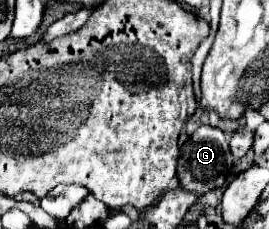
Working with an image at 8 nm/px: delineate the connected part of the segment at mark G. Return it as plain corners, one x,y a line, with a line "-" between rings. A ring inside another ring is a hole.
200,125
190,141
184,143
178,159
178,181
188,191
196,191
200,195
218,189
224,185
228,173
232,169
232,155
226,141
226,135
220,129
214,129
210,125

